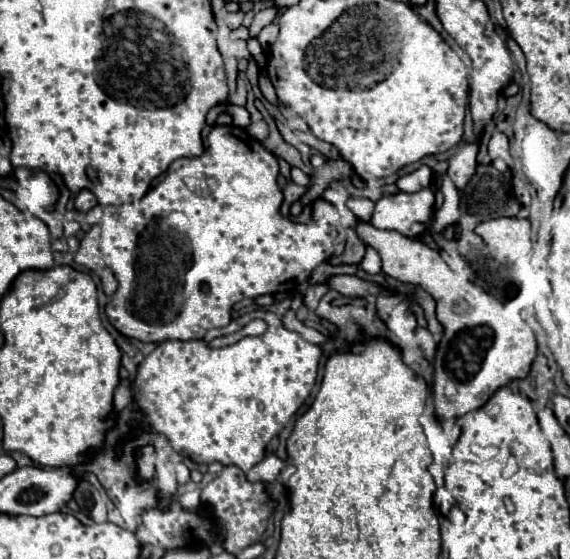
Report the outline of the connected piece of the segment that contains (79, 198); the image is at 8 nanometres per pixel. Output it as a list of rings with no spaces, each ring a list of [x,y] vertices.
[[[83,188],[81,192],[75,194],[75,206],[77,206],[81,212],[87,212],[87,210],[91,210],[93,206],[97,206],[97,198],[95,198],[95,194],[93,194],[91,190]]]

